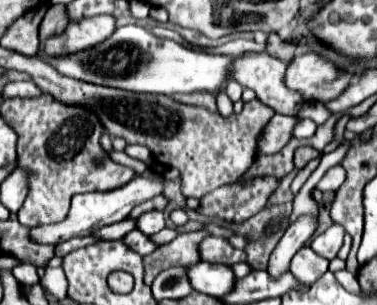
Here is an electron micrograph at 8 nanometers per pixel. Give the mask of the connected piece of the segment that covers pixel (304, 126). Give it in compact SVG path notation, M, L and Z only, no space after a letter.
M300 119L300 121L296 123L294 135L296 135L298 139L308 139L308 137L312 137L312 135L316 133L317 127L316 123L310 121L310 119Z

